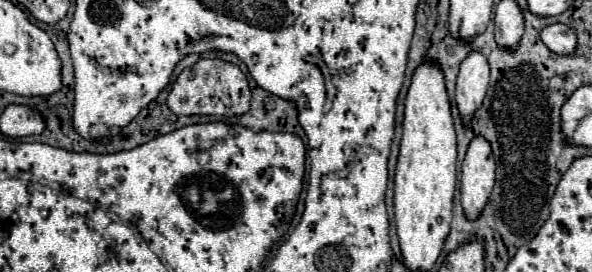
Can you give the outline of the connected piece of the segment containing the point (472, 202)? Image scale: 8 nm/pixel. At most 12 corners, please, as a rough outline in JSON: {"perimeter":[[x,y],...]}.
{"perimeter":[[469,142],[461,164],[461,202],[477,218],[495,182],[491,144]]}

